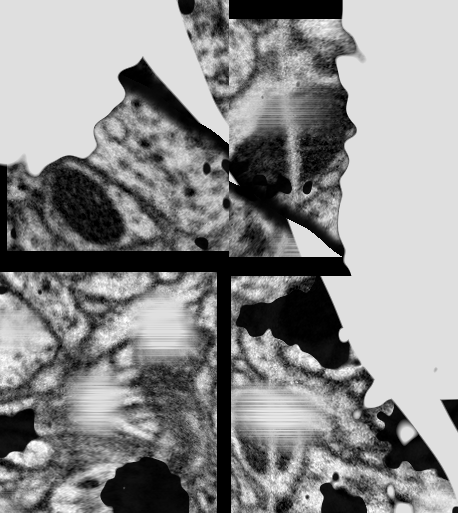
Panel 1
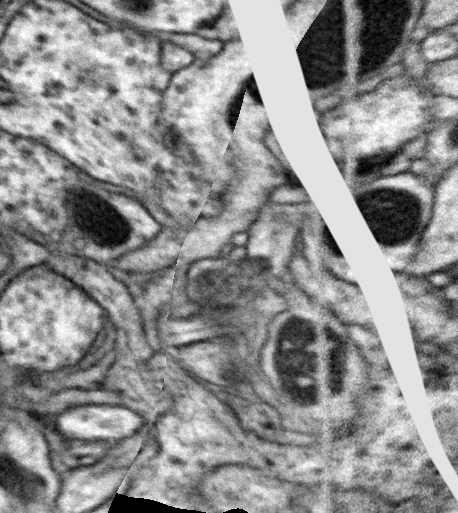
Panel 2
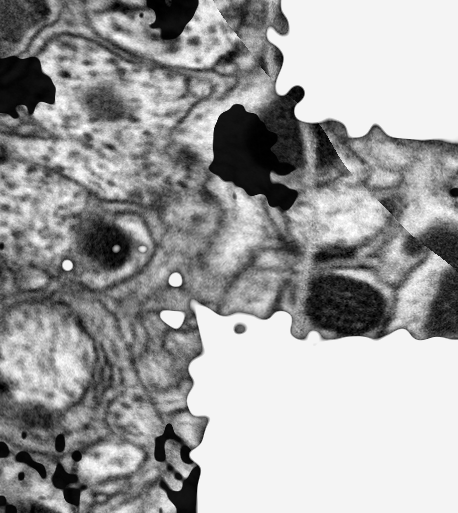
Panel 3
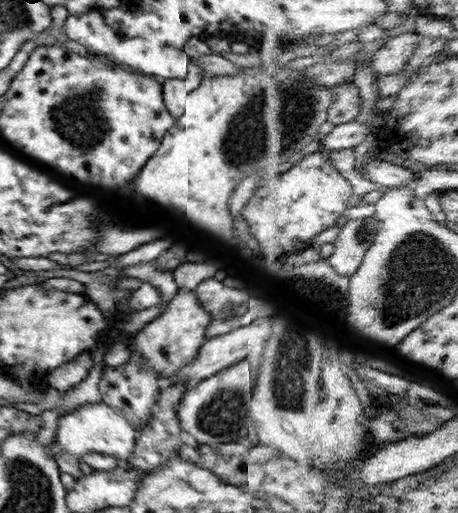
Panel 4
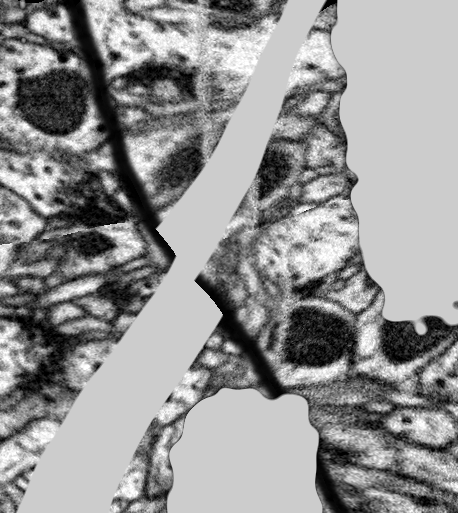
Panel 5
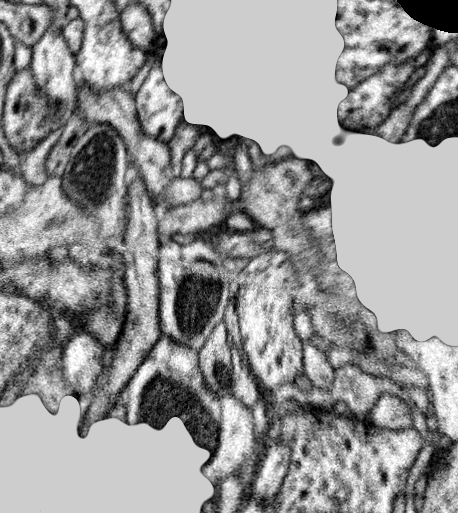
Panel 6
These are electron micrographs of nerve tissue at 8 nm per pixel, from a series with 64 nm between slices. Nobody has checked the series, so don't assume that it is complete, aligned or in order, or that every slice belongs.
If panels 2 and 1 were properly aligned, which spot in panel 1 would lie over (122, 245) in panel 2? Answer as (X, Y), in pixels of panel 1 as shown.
(111, 243)

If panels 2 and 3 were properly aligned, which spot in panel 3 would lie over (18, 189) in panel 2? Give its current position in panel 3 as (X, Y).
(28, 217)

